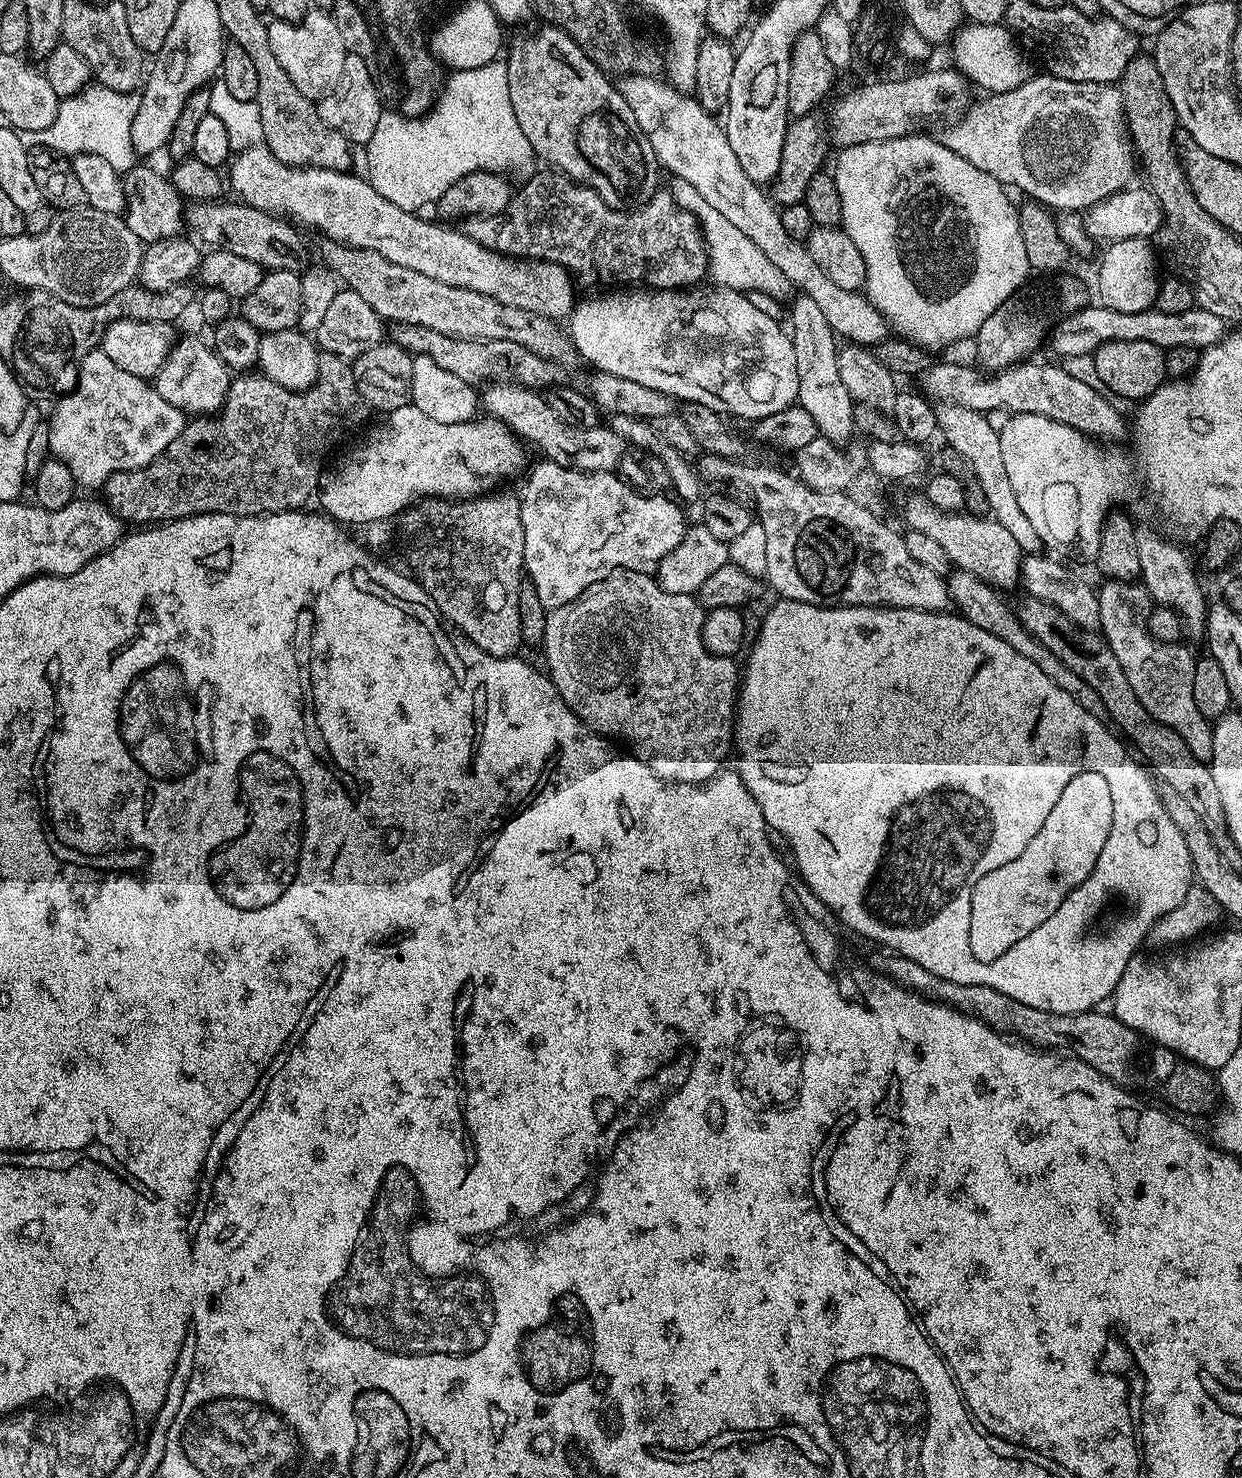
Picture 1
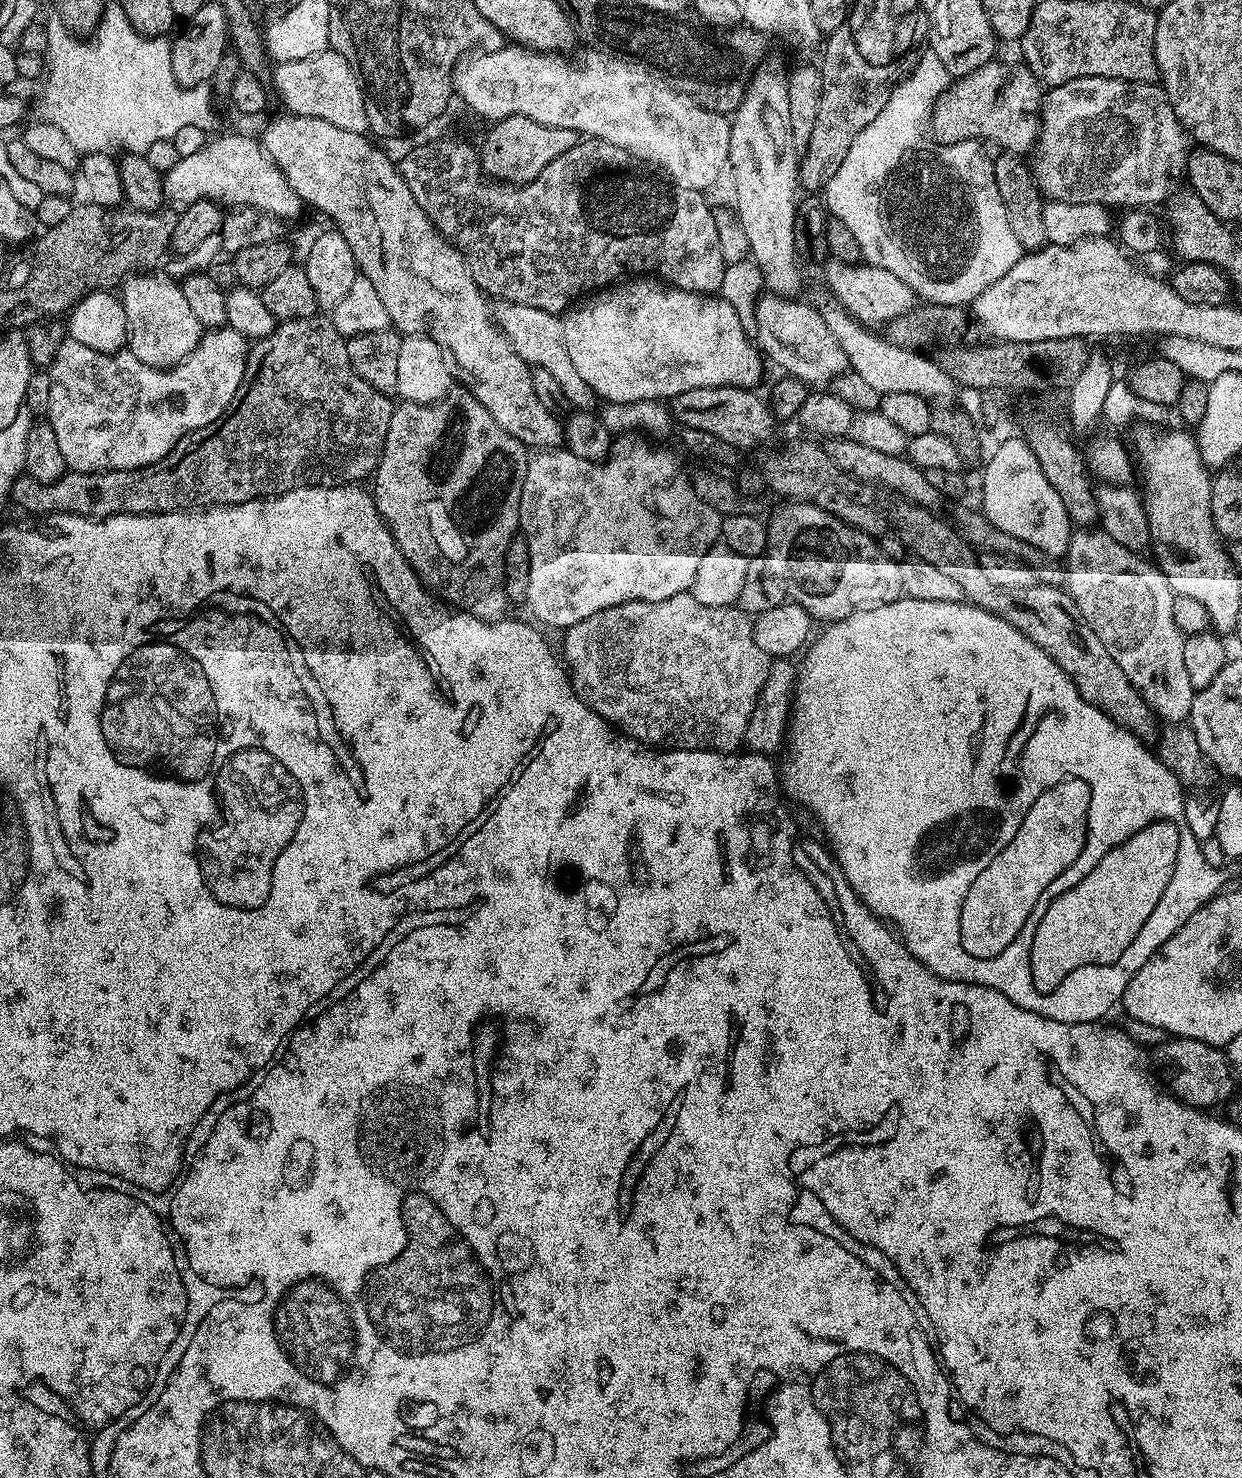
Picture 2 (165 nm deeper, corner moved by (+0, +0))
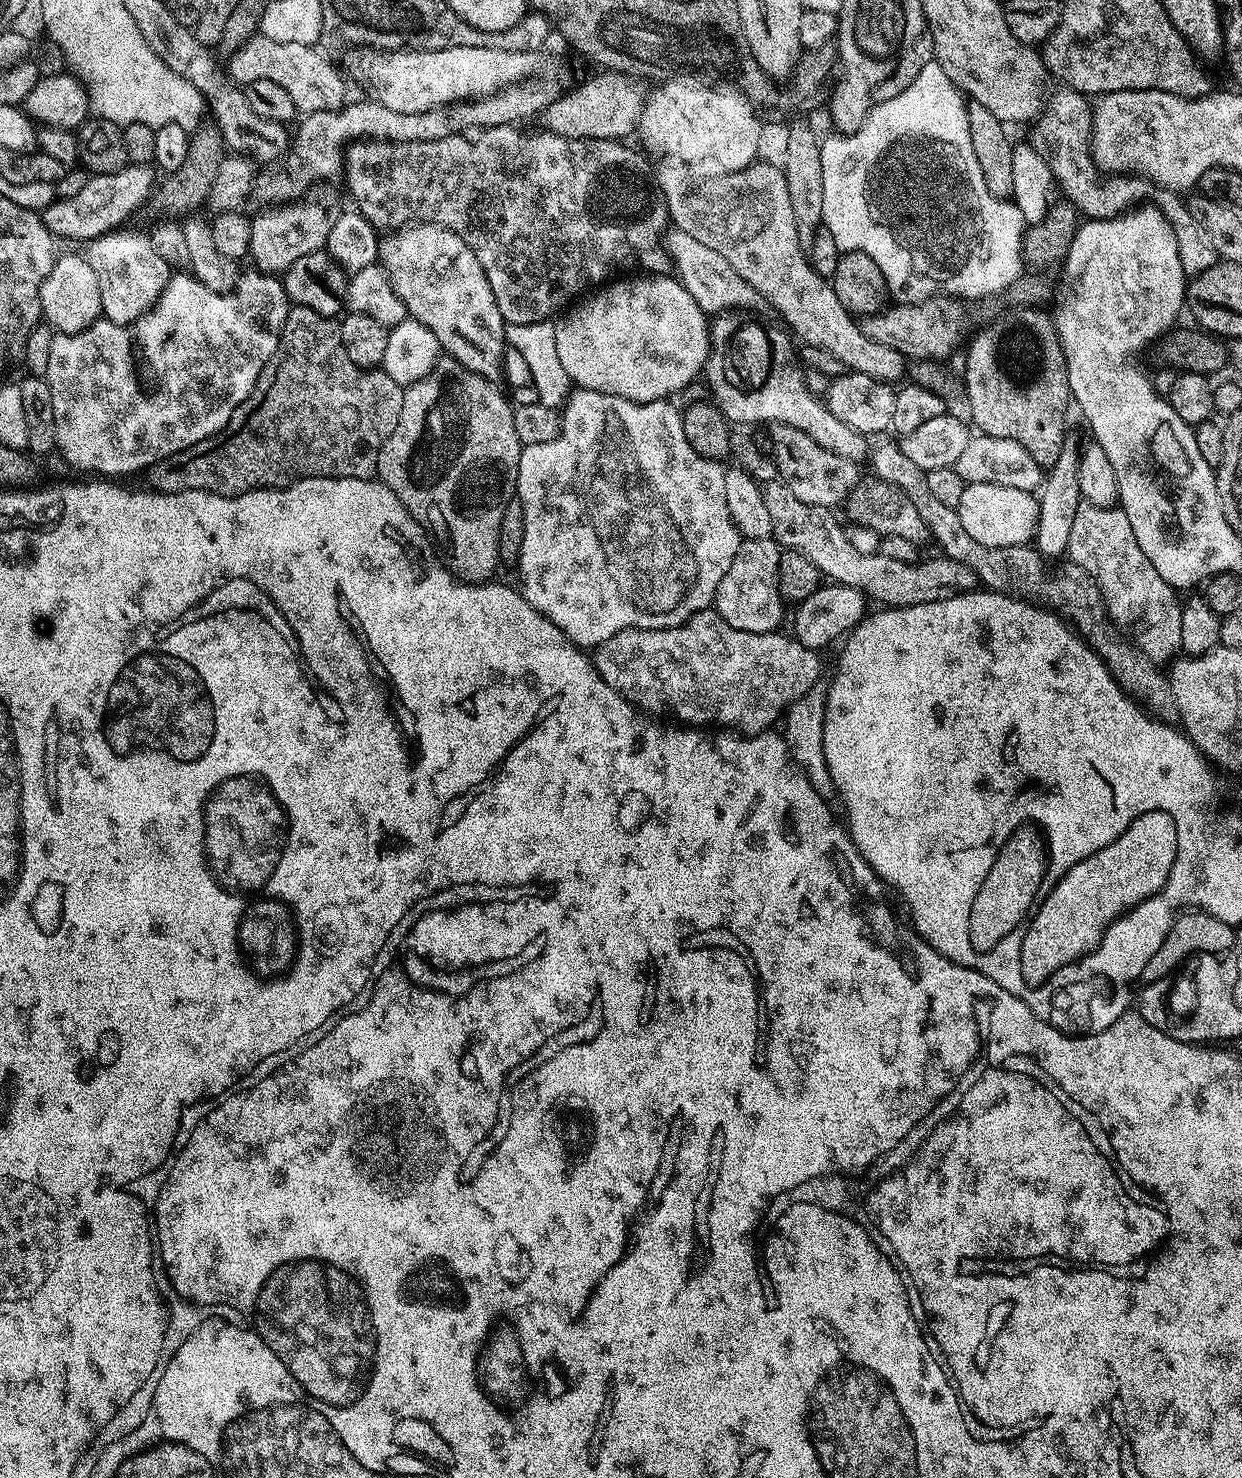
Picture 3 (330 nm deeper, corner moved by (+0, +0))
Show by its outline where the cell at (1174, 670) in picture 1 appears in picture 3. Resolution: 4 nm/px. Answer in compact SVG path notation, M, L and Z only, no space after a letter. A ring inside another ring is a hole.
M1081 503L1074 514L1074 526L1070 526L1066 556L1095 578L1112 620L1136 647L1149 654L1161 652L1167 658L1181 651L1181 597L1176 597L1179 596L1177 589L1168 584L1166 578L1154 570L1150 558L1142 554L1142 546L1138 546L1138 538L1134 538L1130 518L1126 518L1123 508Z

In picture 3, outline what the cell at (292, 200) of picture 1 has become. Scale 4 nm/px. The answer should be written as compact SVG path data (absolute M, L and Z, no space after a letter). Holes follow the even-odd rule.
M129 163L117 172L92 174L86 186L73 197L62 197L42 208L44 224L53 237L87 242L123 225L144 203L149 203L154 192L151 167ZM149 195L149 196L148 196Z

